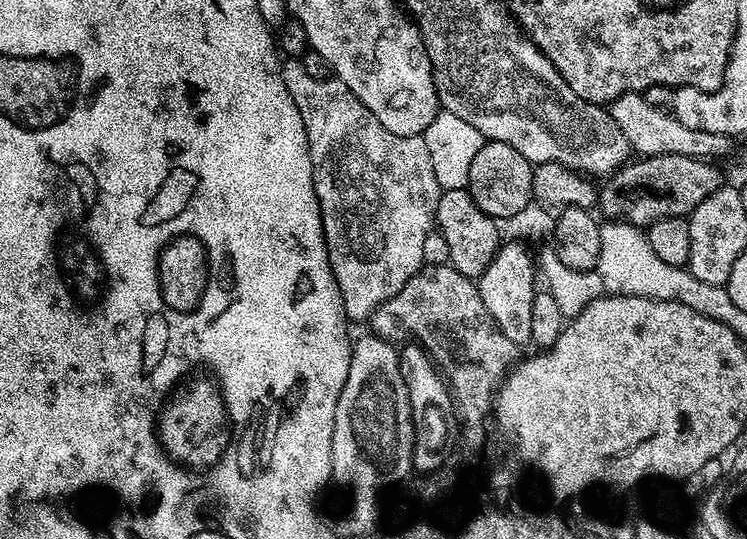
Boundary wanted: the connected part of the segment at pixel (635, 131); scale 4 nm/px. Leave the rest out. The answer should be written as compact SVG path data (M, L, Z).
M627 92L612 101L610 111L614 122L618 122L618 130L626 136L626 142L633 153L641 157L658 154L686 154L701 158L716 158L728 152L729 137L722 134L710 134L710 130L690 130L690 126L682 126L671 111L659 108L647 100L647 95L638 92Z

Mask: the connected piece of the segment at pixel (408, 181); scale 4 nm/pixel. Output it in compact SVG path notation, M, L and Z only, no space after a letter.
M285 59L280 73L286 82L286 90L290 90L290 98L294 98L294 106L298 106L298 114L302 114L302 126L306 126L330 270L338 282L349 321L367 321L382 302L394 298L394 294L425 267L422 246L426 234L436 228L438 198L442 191L438 178L434 178L428 141L424 136L390 134L390 130L358 102L354 90L350 90L346 82L335 78L310 78L303 59Z

